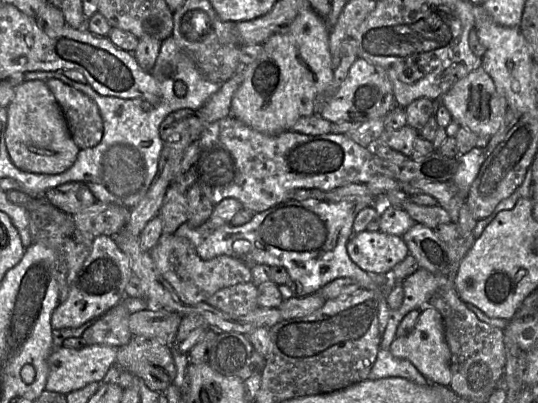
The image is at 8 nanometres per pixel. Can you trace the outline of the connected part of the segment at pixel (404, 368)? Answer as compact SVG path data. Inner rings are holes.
M380 349L368 379L377 380L388 377L404 378L419 385L440 385L433 384L425 378L409 361L393 356L390 350Z

